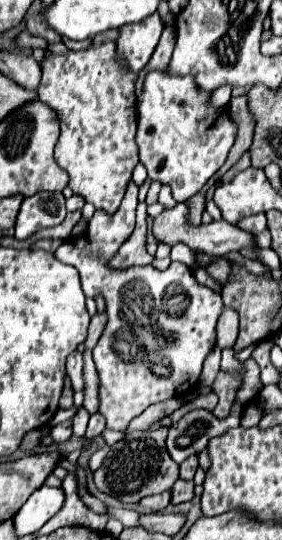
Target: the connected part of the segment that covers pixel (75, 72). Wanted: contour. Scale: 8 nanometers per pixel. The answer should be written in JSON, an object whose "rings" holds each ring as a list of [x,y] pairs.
{"rings":[[[114,41],[94,45],[84,51],[50,55],[42,65],[38,99],[52,107],[60,119],[60,139],[56,143],[56,163],[70,175],[68,187],[94,203],[96,209],[114,213],[138,163],[136,135],[136,75],[124,71],[114,59]]]}

